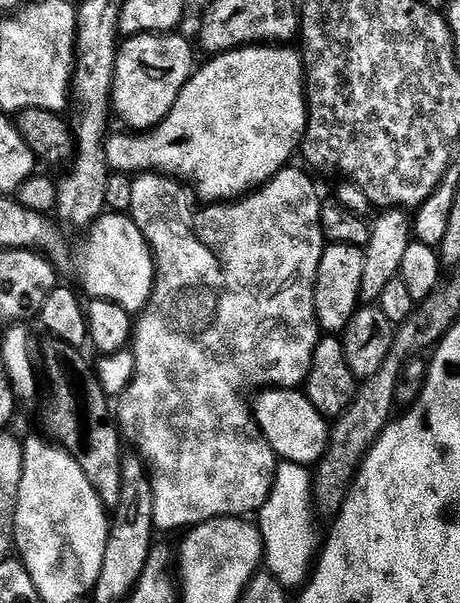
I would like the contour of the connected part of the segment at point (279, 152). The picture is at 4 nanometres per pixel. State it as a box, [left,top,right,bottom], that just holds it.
[107,43,308,203]

